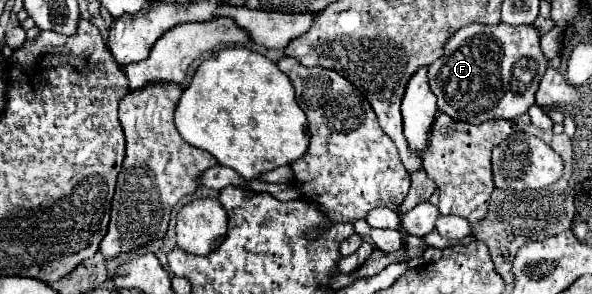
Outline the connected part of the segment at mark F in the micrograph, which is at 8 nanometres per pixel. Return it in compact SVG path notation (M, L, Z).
M469 24L447 40L445 52L429 66L429 84L437 96L437 106L455 120L481 124L491 118L515 120L535 104L535 92L547 70L547 56L539 44L541 32L535 26L505 26L505 24Z

